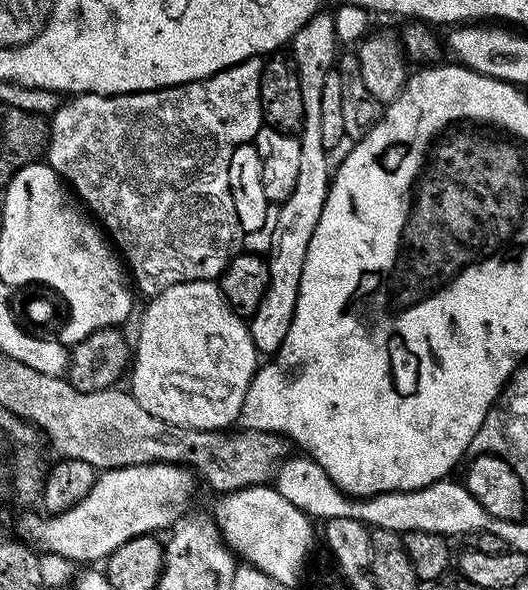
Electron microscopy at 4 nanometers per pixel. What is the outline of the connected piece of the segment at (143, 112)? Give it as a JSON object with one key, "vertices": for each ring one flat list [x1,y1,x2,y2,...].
{"vertices":[[262,56,250,57,248,61,243,61,232,69,223,69,203,81,172,85,169,89,150,89,144,93,119,93,116,97,106,97,100,93,81,93,64,100,67,102,56,111,55,118,50,118,51,141,47,145,46,164,52,165,66,184,77,192,78,200,94,214,98,224,109,234,110,240,121,250,122,260,133,278,136,290,139,288,141,292,147,293,146,295,154,295,163,293,182,281,215,281,222,277,227,264,244,248,245,234,237,219,237,207,233,207,233,195,229,187,229,163,233,159,233,151,254,142,259,130,264,128,263,104,259,94,259,80,264,64]]}

